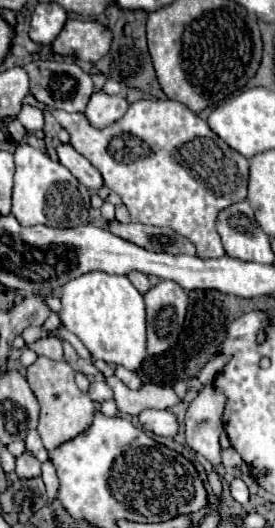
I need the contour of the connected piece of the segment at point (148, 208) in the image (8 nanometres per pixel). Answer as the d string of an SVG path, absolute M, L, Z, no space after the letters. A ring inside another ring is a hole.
M32 94L22 103L51 113L67 129L71 135L69 143L101 171L105 185L121 197L133 221L175 229L195 245L201 259L219 259L225 255L215 221L219 211L247 199L249 159L231 149L183 103L171 99L137 101L127 109L123 119L107 129L95 129L87 125L83 113L57 111L38 102ZM193 151L197 153L195 163L191 163Z

